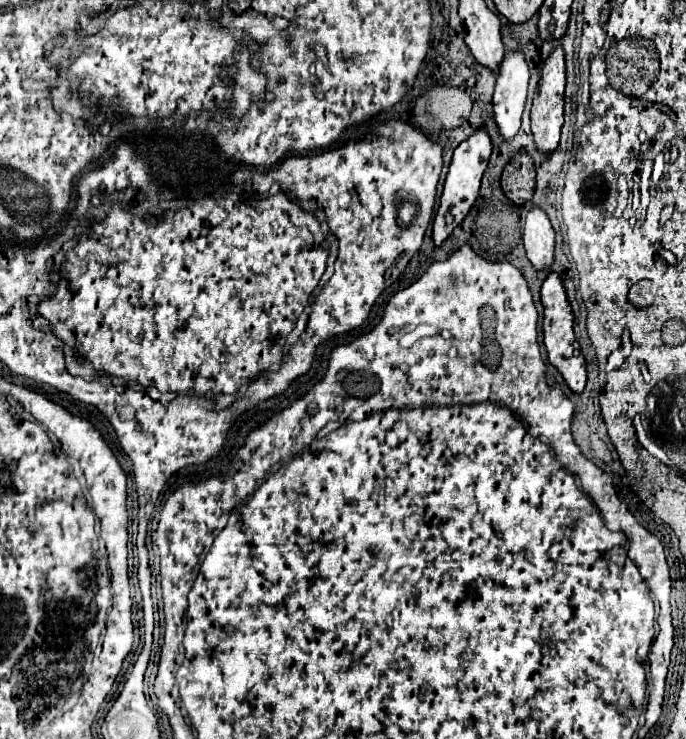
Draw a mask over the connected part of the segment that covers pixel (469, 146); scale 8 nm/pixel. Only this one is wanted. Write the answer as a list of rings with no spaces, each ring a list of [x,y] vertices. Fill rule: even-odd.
[[[478,130],[476,134],[472,134],[468,140],[464,140],[454,150],[452,164],[450,164],[446,184],[444,184],[444,192],[442,192],[442,198],[440,198],[440,208],[436,212],[434,226],[432,226],[434,246],[440,246],[452,234],[452,230],[464,220],[464,216],[470,212],[470,208],[474,206],[474,202],[478,198],[482,174],[484,174],[484,170],[488,166],[490,152],[492,152],[492,144],[490,144],[490,138],[488,138],[488,134],[484,130]]]

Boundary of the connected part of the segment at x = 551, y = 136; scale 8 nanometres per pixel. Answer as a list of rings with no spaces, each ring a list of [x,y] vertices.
[[[556,48],[550,58],[544,62],[542,78],[538,82],[538,92],[534,94],[530,120],[532,120],[532,136],[540,154],[548,156],[558,148],[560,128],[562,128],[562,108],[564,108],[564,84],[566,84],[566,66],[564,66],[564,50]]]

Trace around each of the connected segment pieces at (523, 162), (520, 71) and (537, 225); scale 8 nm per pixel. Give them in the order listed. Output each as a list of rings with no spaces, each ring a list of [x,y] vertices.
[[[524,150],[514,154],[510,164],[504,168],[500,182],[502,192],[512,204],[524,206],[526,202],[530,202],[536,186],[536,170],[532,158]]]
[[[506,52],[494,90],[494,122],[502,140],[518,134],[530,72],[522,52]]]
[[[534,208],[526,216],[522,244],[528,260],[536,270],[546,270],[554,262],[554,230],[548,216]]]

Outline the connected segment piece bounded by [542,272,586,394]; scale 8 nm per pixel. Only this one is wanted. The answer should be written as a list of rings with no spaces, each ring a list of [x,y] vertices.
[[[550,272],[548,278],[542,284],[542,306],[544,306],[544,322],[542,322],[542,332],[544,332],[544,346],[548,352],[548,360],[552,366],[558,368],[558,372],[562,374],[564,382],[568,384],[568,388],[576,394],[580,394],[586,386],[586,362],[582,352],[578,350],[574,332],[572,332],[572,308],[566,300],[566,292],[562,286],[562,280],[558,278],[558,274]]]

